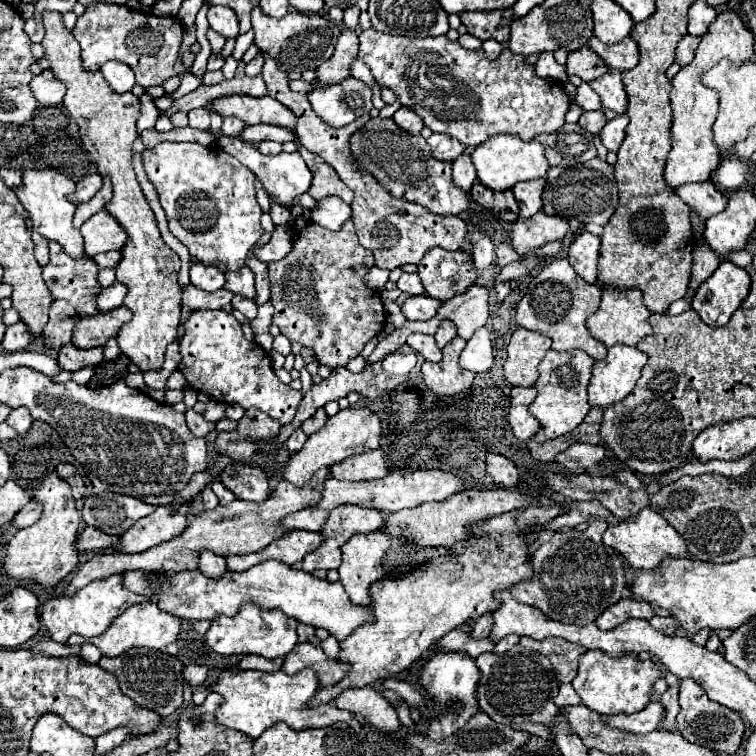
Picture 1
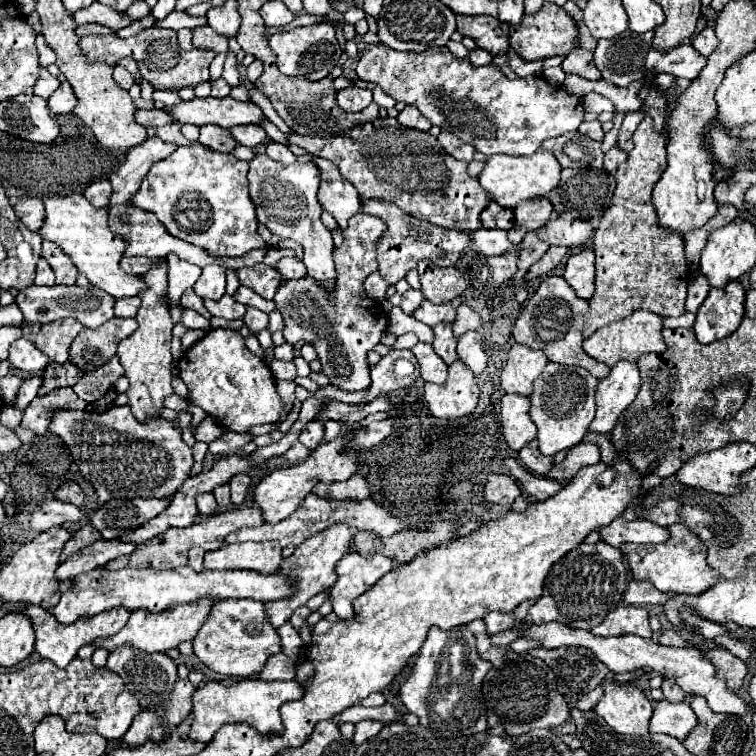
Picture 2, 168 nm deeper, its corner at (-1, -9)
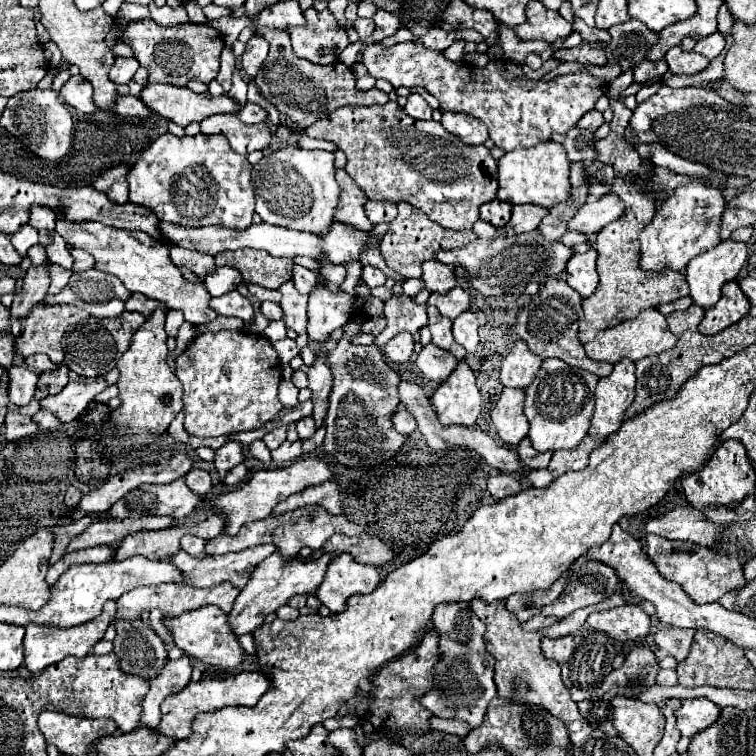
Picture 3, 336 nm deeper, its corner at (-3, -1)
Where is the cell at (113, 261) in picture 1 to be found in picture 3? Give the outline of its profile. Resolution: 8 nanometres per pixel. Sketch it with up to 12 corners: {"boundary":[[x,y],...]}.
{"boundary":[[171,247],[177,267],[195,273],[201,283],[217,269],[211,255]]}

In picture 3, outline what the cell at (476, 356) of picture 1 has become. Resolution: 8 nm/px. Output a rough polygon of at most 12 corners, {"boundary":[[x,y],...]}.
{"boundary":[[473,311],[453,321],[455,341],[477,353],[479,321]]}

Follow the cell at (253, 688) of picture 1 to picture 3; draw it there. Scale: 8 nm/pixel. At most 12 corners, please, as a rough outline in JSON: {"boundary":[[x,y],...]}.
{"boundary":[[255,671],[189,683],[161,705],[153,731],[191,735],[197,713],[253,707],[269,689]]}

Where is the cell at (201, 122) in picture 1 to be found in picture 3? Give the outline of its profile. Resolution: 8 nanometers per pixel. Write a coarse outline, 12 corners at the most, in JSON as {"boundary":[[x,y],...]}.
{"boundary":[[211,115],[201,133],[225,135],[233,151],[249,155],[271,143],[267,123],[243,125],[233,115]]}

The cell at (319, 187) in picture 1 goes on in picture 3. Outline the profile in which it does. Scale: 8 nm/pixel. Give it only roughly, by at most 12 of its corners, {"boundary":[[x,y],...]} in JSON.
{"boundary":[[337,169],[341,195],[335,219],[371,231],[363,209],[369,197]]}

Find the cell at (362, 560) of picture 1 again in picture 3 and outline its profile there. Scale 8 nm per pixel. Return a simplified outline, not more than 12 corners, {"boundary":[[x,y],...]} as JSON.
{"boundary":[[347,553],[331,559],[315,597],[341,613],[355,593],[371,593],[377,567]]}

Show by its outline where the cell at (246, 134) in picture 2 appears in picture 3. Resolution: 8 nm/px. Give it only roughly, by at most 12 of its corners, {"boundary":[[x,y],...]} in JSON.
{"boundary":[[245,103],[239,119],[255,125],[267,119],[267,111],[257,103]]}

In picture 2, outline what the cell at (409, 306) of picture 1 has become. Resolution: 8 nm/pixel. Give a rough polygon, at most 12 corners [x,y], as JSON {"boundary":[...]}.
{"boundary":[[421,301],[413,317],[429,327],[455,321],[453,303]]}

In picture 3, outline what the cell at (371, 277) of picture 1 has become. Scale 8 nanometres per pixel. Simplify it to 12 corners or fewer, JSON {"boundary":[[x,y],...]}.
{"boundary":[[363,267],[367,287],[379,287],[387,279],[381,269]]}

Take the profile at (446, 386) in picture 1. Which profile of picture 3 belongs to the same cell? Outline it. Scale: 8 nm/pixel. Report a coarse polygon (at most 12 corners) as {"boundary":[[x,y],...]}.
{"boundary":[[459,361],[431,401],[443,427],[475,425],[481,393]]}

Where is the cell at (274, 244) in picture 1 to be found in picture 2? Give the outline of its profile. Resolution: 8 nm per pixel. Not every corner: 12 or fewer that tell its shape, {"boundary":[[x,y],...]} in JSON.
{"boundary":[[297,255],[281,257],[275,265],[283,279],[307,275]]}

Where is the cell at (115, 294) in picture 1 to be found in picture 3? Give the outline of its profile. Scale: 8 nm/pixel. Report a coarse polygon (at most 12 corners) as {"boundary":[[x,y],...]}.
{"boundary":[[131,295],[125,303],[127,311],[137,311],[147,319],[159,301],[139,295]]}

